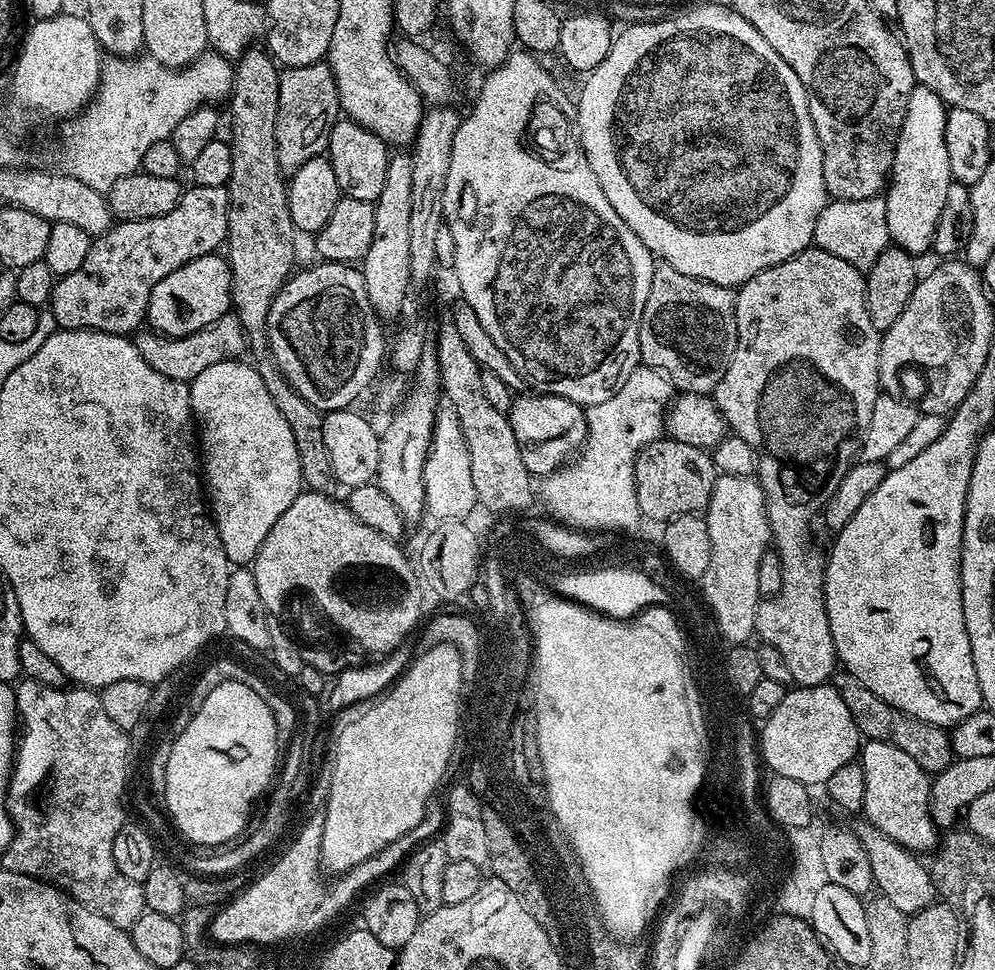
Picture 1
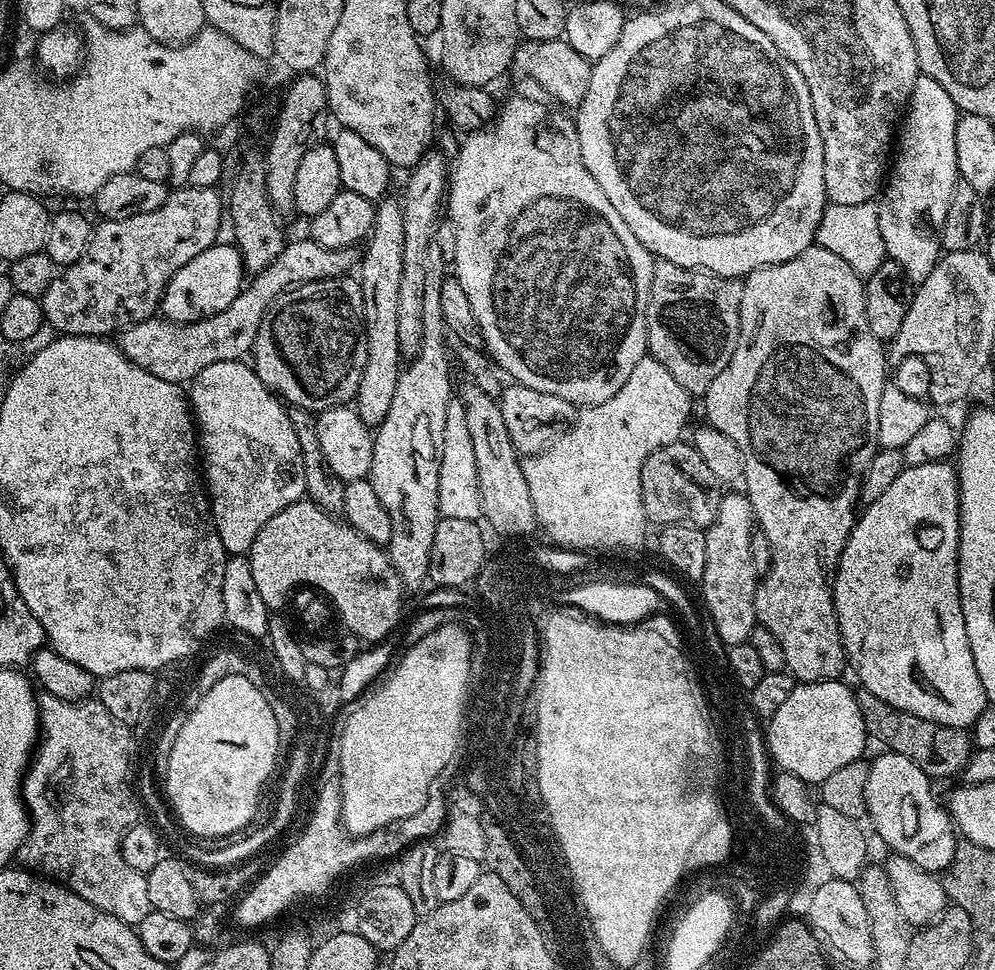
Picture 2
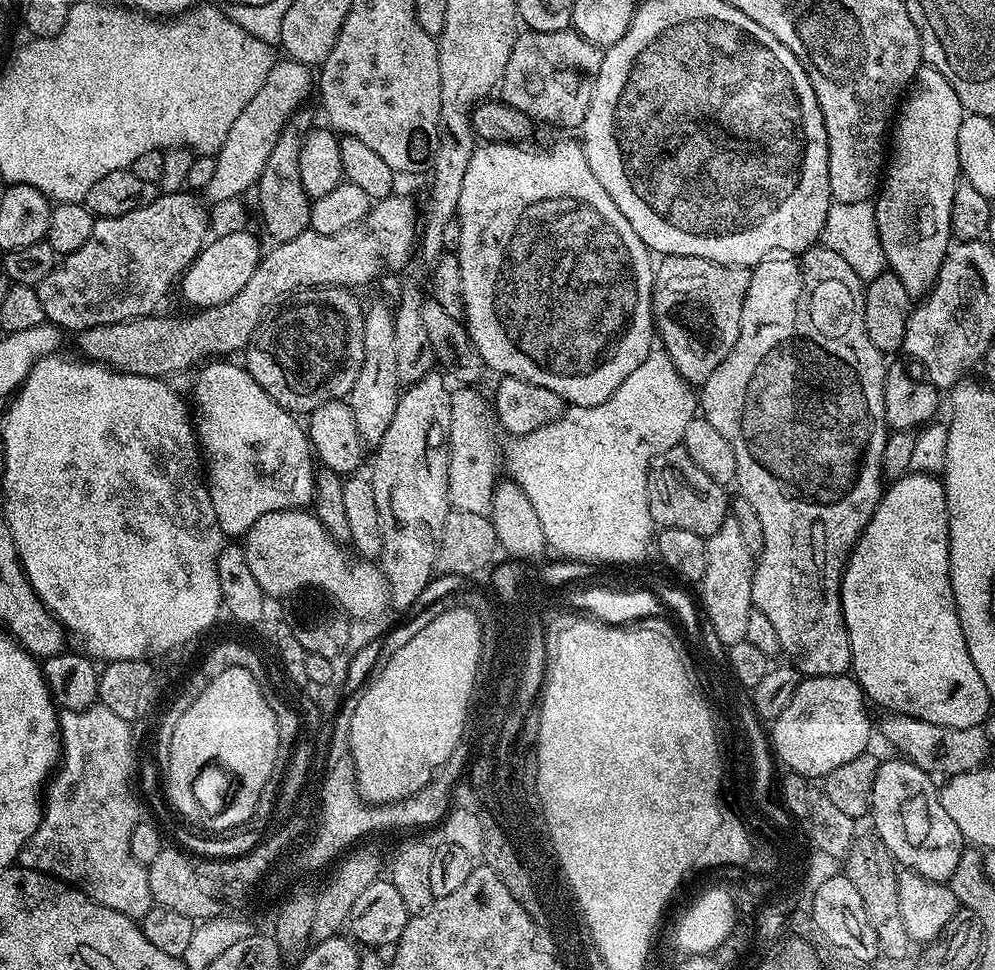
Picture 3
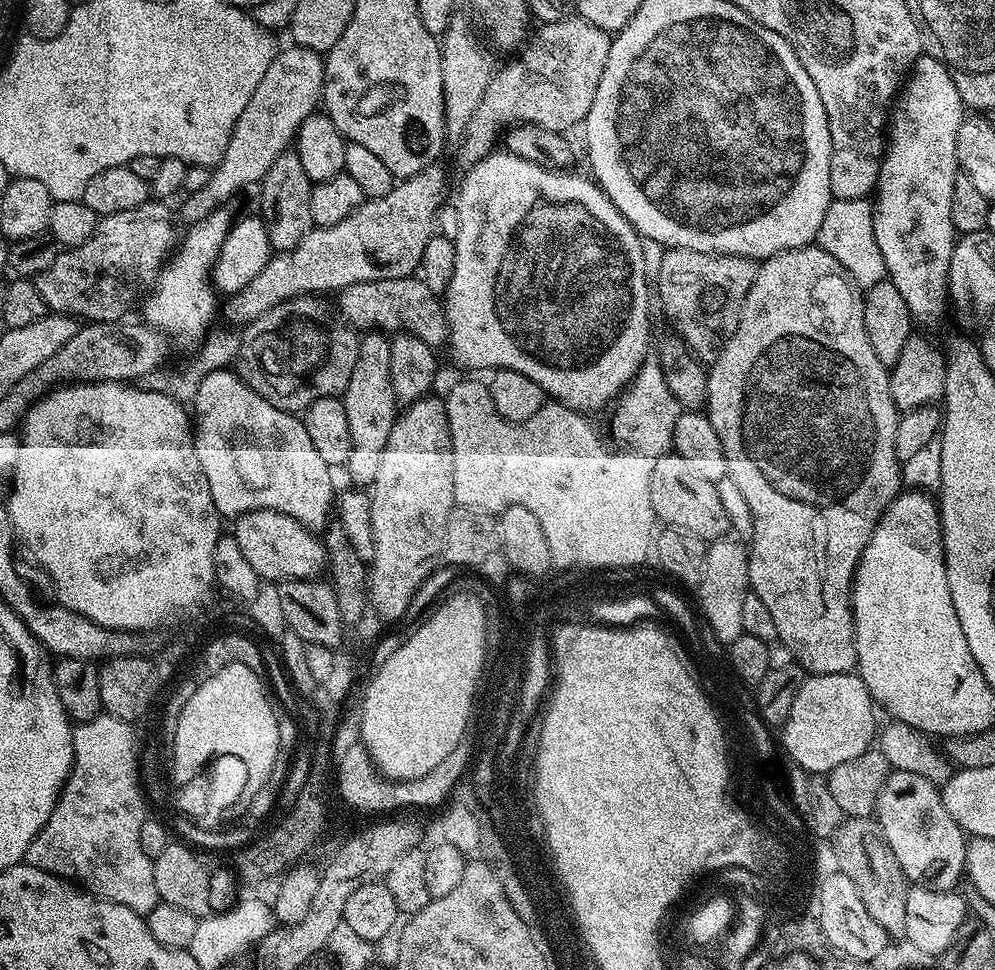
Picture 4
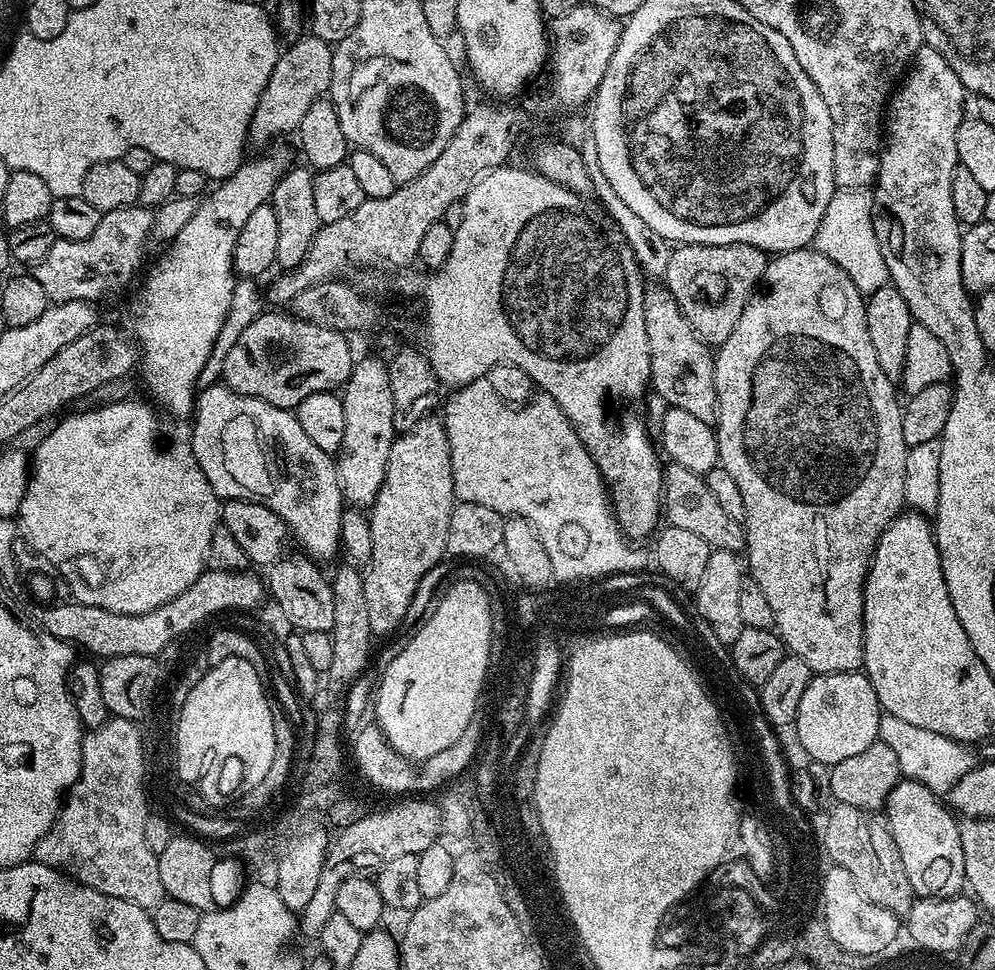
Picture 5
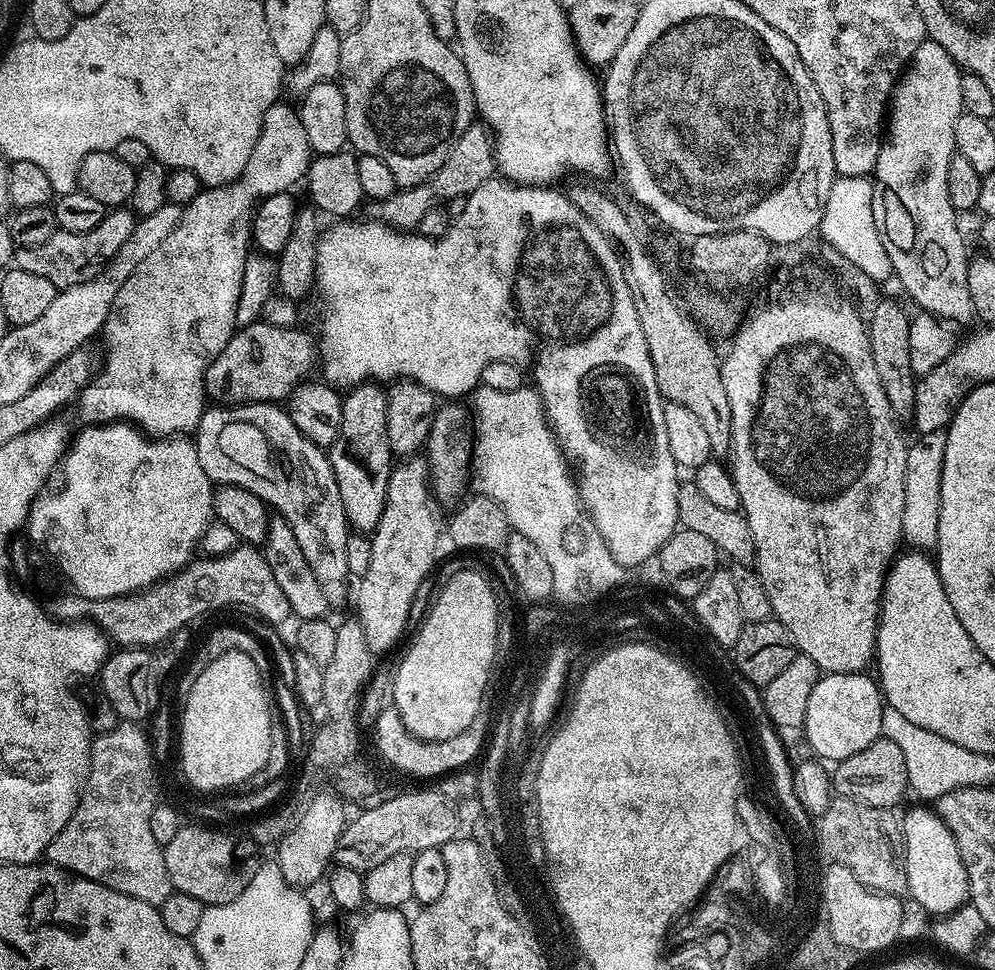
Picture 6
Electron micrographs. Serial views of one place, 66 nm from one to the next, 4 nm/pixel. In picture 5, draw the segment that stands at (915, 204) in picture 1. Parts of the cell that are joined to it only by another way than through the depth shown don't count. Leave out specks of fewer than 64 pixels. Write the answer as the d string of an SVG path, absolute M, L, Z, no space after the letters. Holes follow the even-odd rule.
M922 46L886 105L886 147L880 153L880 172L874 181L872 217L882 258L886 258L888 278L892 287L906 298L915 323L926 326L935 336L943 337L944 312L968 312L974 308L973 299L962 278L960 240L962 225L954 214L952 179L958 167L956 135L960 121L965 119L965 81L950 70L950 62L938 50Z

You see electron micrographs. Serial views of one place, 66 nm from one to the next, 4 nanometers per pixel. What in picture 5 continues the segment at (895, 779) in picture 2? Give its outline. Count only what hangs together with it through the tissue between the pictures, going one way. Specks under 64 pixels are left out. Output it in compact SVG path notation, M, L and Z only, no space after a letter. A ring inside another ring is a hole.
M901 778L888 795L886 819L888 829L892 831L892 837L898 846L906 878L910 878L910 886L917 897L944 900L965 891L960 825L939 795L918 781Z

